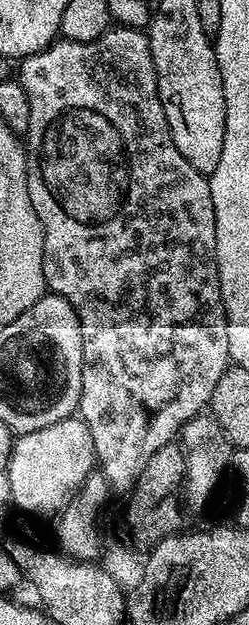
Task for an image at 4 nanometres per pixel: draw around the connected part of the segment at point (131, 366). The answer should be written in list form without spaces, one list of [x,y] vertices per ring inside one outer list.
[[[115,24],[88,43],[58,39],[39,53],[21,58],[19,65],[22,66],[19,69],[17,66],[16,77],[28,95],[28,127],[24,134],[28,195],[32,211],[36,211],[42,224],[42,270],[46,288],[57,297],[68,299],[78,316],[82,332],[82,370],[77,412],[92,435],[94,456],[100,471],[109,479],[111,490],[126,495],[138,482],[140,471],[148,467],[148,459],[152,459],[160,447],[171,444],[183,426],[209,406],[221,375],[232,365],[226,308],[218,278],[216,211],[212,207],[210,182],[207,174],[196,171],[196,167],[180,155],[172,139],[158,94],[150,39],[141,28]]]

